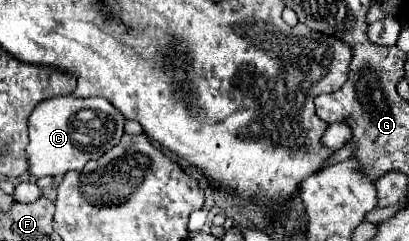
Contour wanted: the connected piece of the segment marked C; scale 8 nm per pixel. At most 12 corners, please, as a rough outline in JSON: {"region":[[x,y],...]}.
{"region":[[106,98],[44,100],[28,120],[28,172],[80,172],[120,142]]}

